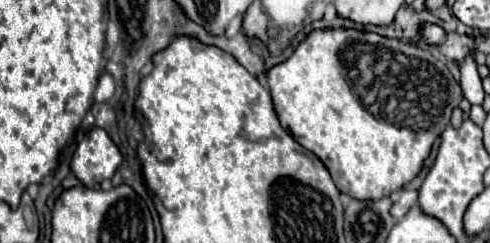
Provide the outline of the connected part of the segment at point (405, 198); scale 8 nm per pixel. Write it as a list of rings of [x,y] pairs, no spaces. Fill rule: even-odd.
[[[402,189],[400,191],[400,199],[392,207],[392,215],[396,219],[402,219],[416,205],[416,201],[418,201],[418,191],[414,191],[414,189]]]

